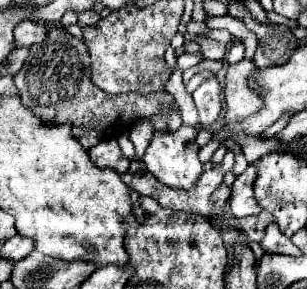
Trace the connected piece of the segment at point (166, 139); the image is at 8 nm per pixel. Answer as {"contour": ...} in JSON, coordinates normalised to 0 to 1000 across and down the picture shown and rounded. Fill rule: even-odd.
{"contour":[[[593,433],[573,453],[508,453],[476,536],[463,543],[482,592],[515,626],[547,640],[554,654],[625,654],[625,647],[638,647],[638,626],[658,606],[658,564],[645,550],[645,502],[638,502],[638,460],[645,460],[638,439],[612,439],[612,433]]]}

